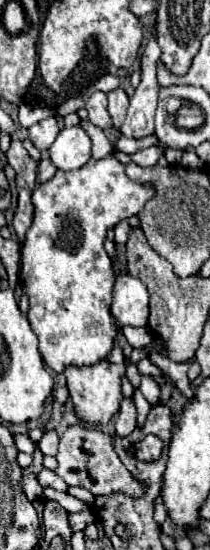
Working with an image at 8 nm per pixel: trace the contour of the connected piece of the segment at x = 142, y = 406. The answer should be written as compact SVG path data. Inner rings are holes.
M135 390L135 406L137 406L137 428L143 428L143 422L147 420L147 410L151 410L151 404L143 398L141 390Z

